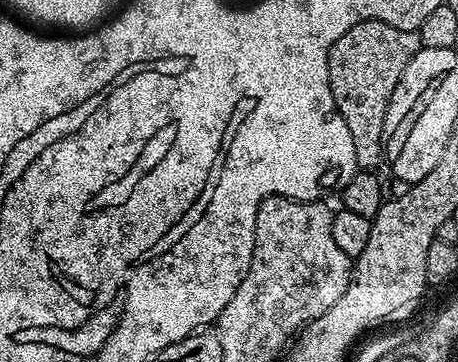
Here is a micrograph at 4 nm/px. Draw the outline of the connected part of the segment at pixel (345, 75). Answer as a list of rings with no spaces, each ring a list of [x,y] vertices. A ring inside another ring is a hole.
[[[380,19],[361,21],[350,27],[329,49],[329,89],[333,93],[335,107],[341,113],[345,125],[349,125],[349,133],[353,133],[353,153],[356,164],[363,169],[378,168],[378,163],[384,162],[384,134],[386,110],[393,97],[405,67],[409,65],[415,54],[421,48],[418,31],[397,29]]]

